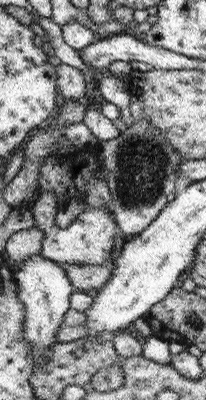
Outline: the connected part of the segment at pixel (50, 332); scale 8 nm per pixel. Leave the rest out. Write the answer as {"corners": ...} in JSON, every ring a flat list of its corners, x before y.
{"corners":[[43,254,35,255,20,264,21,268,16,271,16,275,21,300,27,305,25,335,35,349,33,355,37,359,37,365,42,367,54,355,54,347,59,341,58,336,64,326,64,319,72,309,72,295,76,287,66,267]]}

